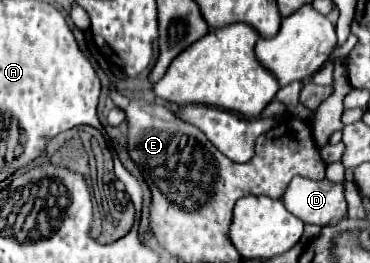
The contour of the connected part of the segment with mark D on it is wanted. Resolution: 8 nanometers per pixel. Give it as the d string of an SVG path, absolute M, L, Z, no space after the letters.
M292 178L288 190L282 196L288 212L298 216L304 224L326 226L332 218L346 216L346 198L342 184L330 180Z

